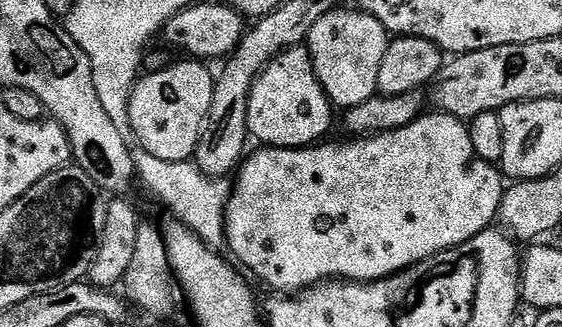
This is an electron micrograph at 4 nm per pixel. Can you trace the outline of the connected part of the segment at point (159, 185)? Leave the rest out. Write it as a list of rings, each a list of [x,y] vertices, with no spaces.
[[[136,145],[131,148],[134,169],[139,186],[144,186],[166,210],[173,220],[186,224],[197,235],[206,237],[213,248],[223,248],[226,243],[224,214],[228,208],[228,198],[232,195],[232,183],[224,177],[213,177],[202,173],[195,162],[171,163],[146,153],[146,149]]]

